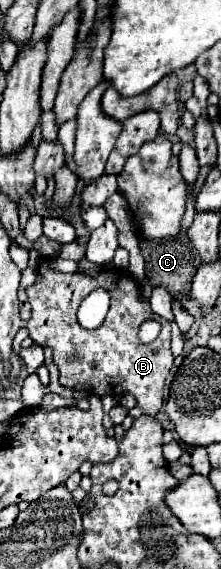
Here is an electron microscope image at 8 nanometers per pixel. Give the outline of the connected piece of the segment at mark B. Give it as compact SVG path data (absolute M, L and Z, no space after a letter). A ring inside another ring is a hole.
M40 260L36 282L26 288L26 296L32 306L32 316L28 320L30 338L38 346L50 346L54 350L54 364L58 366L62 386L112 398L130 392L144 414L156 416L160 412L164 380L174 362L170 350L170 322L152 312L150 302L142 298L138 282L128 270L126 274L122 270L100 270L98 276L92 278L82 272L56 272L48 260ZM96 288L104 288L110 294L110 310L102 326L84 330L76 320L76 310ZM144 320L156 320L162 326L160 336L150 344L142 344L138 338ZM78 354L82 354L82 358L78 358Z

